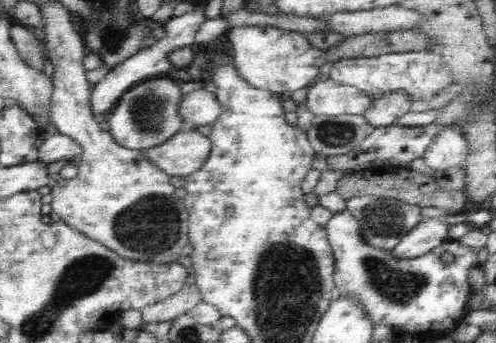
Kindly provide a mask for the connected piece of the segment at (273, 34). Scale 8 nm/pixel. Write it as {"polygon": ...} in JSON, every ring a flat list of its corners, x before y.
{"polygon":[[242,26,228,30,226,38,233,43,234,68,238,76,258,89,275,94,284,91,298,91,308,85,323,65,322,50,312,47,299,31,284,31,272,27,270,29,256,26]]}

